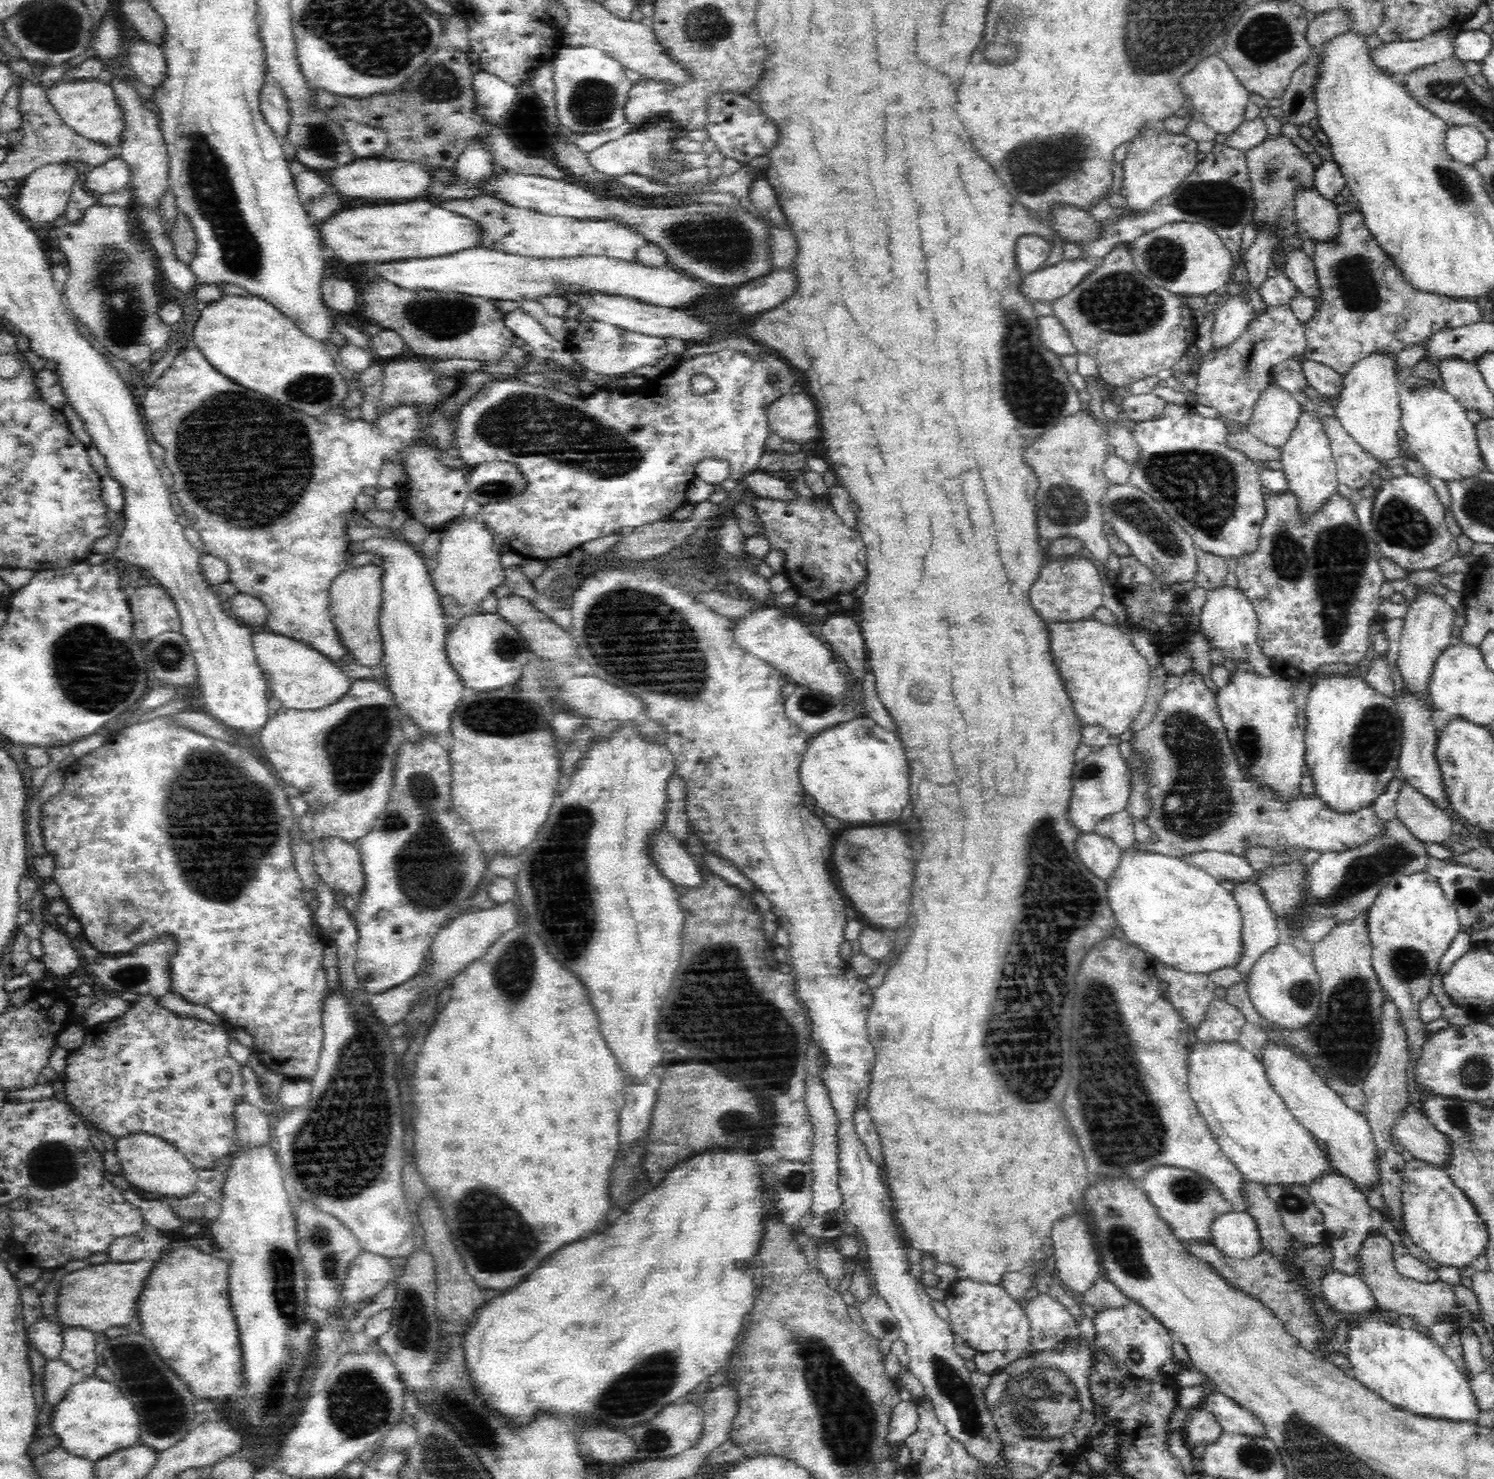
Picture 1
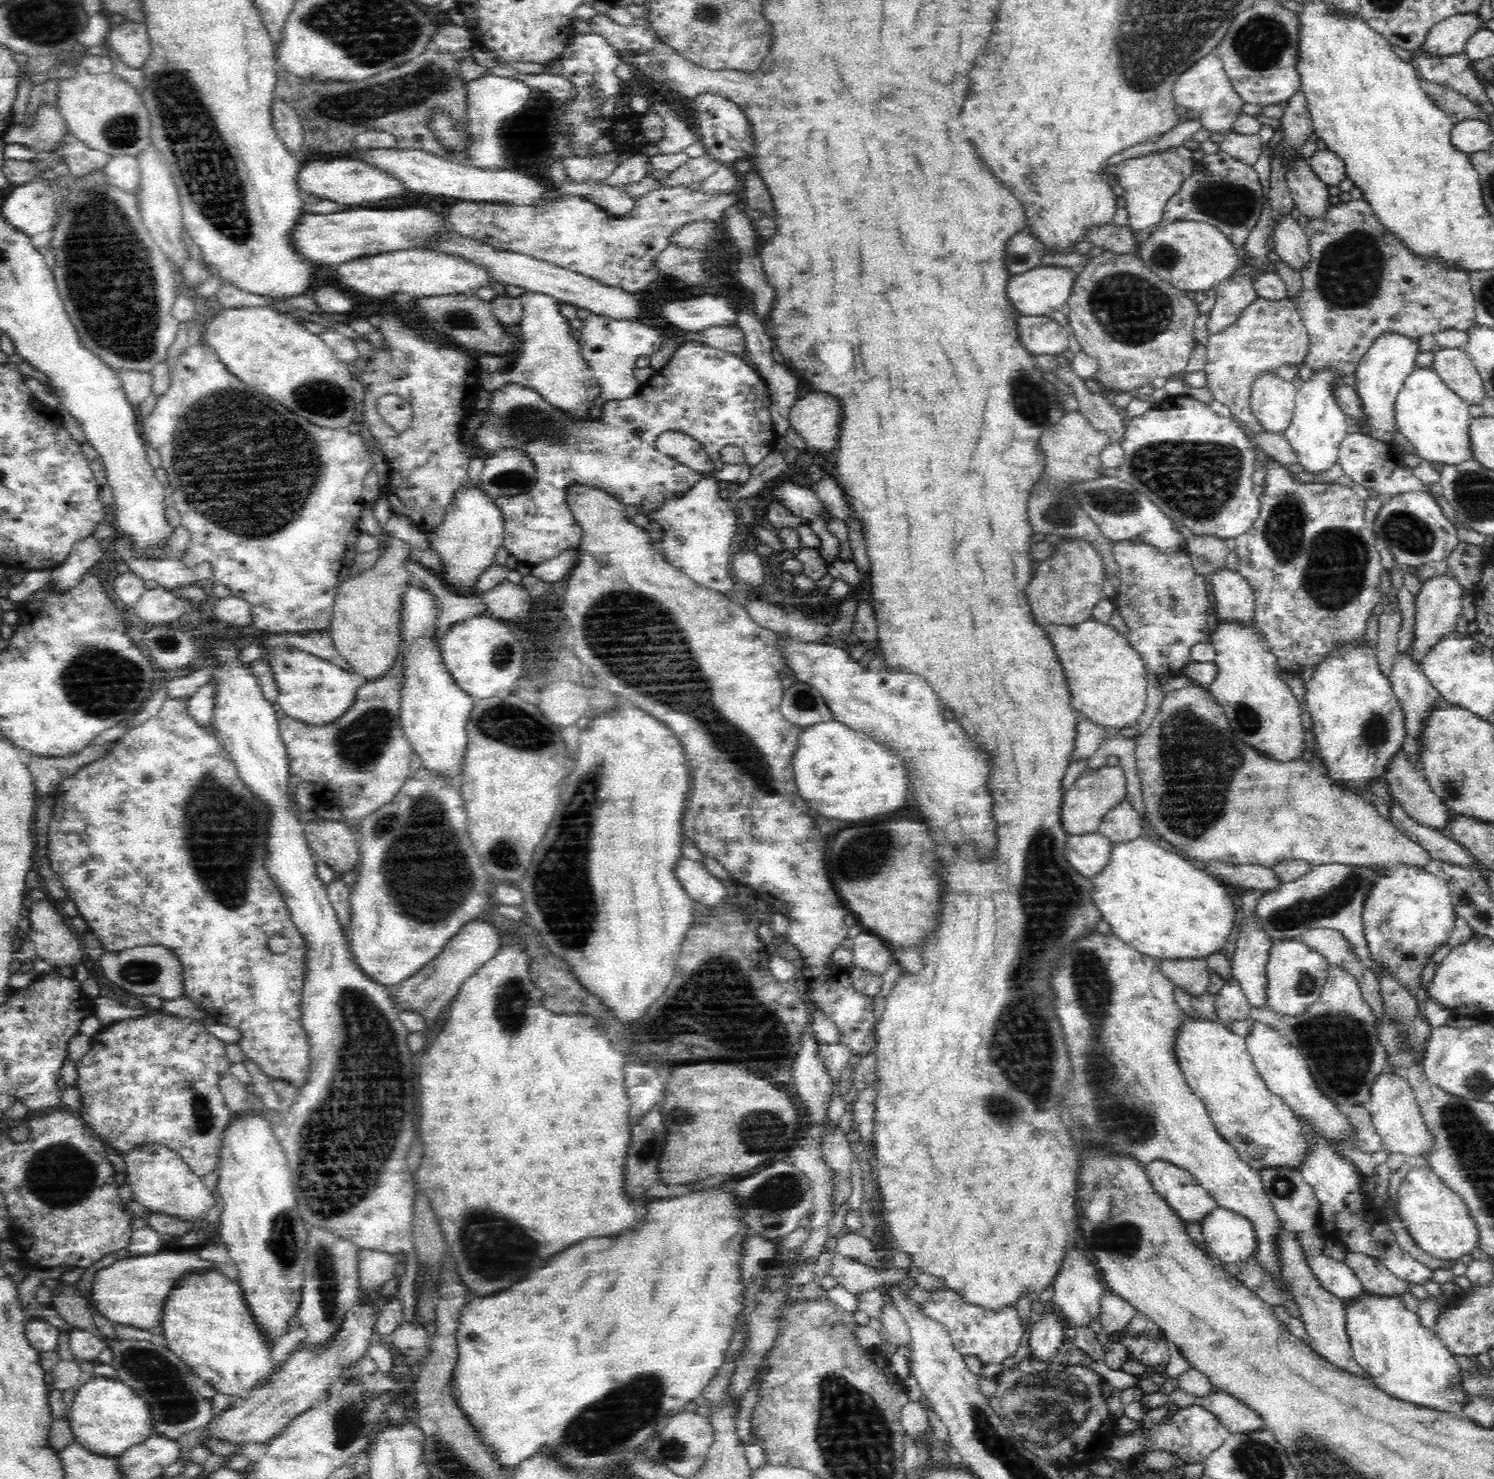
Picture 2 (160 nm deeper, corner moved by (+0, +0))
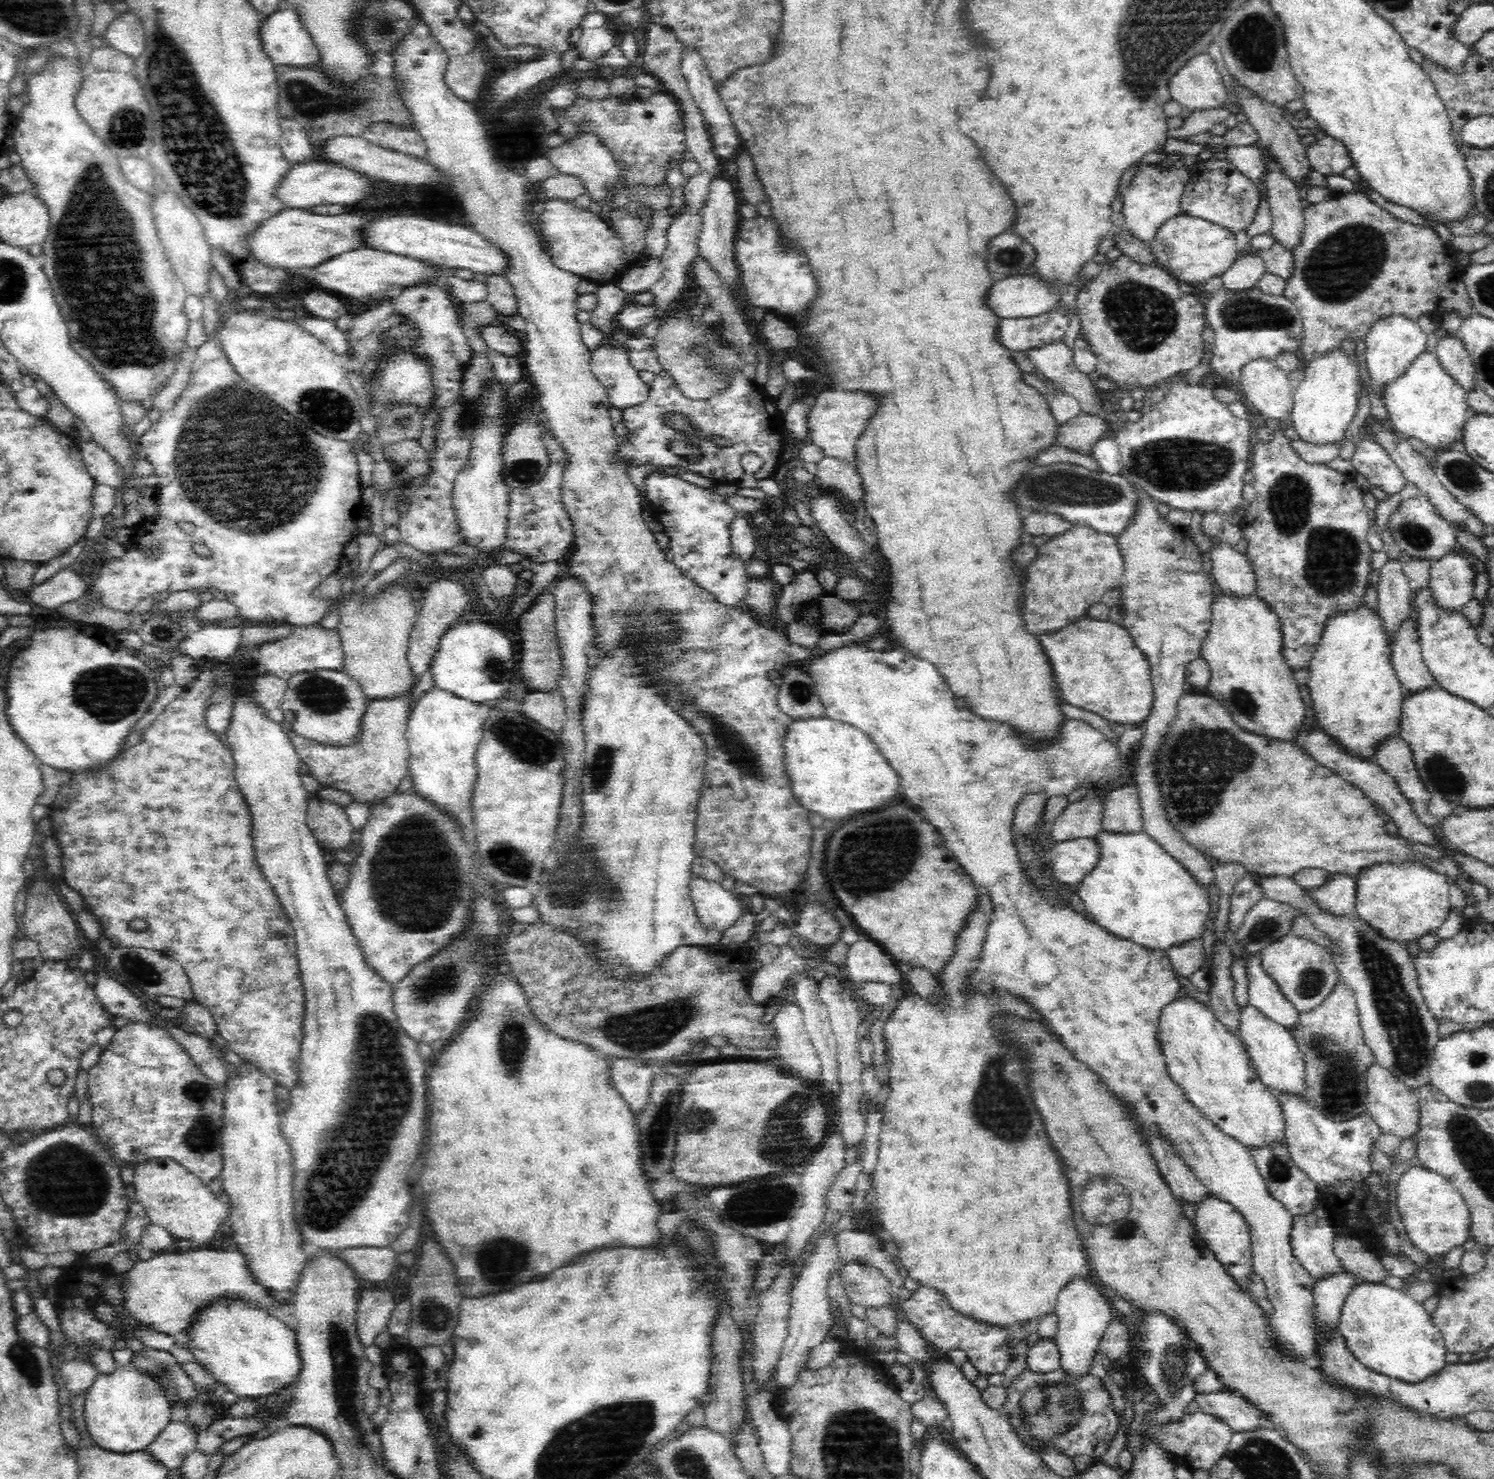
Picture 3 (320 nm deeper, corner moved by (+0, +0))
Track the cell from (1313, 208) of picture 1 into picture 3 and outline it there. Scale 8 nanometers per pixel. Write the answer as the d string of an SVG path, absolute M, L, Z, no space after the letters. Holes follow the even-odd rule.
M1234 86L1232 92L1237 96L1237 104L1247 116L1247 121L1258 131L1259 139L1257 144L1266 148L1273 157L1275 164L1281 168L1282 174L1293 182L1298 188L1306 190L1312 188L1312 170L1310 159L1307 157L1307 148L1300 143L1300 137L1296 129L1284 118L1282 112L1284 109L1280 106L1274 106L1269 102L1254 98L1247 90L1240 90L1239 86Z

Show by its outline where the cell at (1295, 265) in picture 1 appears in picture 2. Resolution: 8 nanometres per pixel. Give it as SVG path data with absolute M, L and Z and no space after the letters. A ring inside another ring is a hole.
M1292 215L1275 227L1276 253L1288 268L1300 273L1312 263L1309 239Z

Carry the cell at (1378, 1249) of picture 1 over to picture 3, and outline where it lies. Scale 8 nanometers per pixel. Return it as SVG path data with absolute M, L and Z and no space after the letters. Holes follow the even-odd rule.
M1337 1236L1333 1248L1344 1268L1357 1282L1383 1283L1388 1271L1381 1266L1378 1256L1370 1253L1364 1243L1352 1236Z

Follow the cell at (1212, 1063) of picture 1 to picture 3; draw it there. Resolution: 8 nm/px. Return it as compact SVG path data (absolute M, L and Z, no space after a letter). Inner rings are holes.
M1189 995L1176 998L1162 1010L1159 1027L1160 1043L1172 1079L1184 1089L1186 1097L1198 1109L1204 1111L1204 1115L1224 1134L1250 1149L1260 1150L1268 1146L1286 1145L1286 1119L1277 1093L1262 1082L1241 1037L1220 1022L1211 1009Z

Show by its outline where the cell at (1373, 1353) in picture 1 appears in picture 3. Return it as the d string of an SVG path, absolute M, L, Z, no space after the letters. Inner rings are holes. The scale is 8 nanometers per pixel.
M1357 1282L1352 1287L1342 1307L1339 1329L1352 1354L1364 1366L1408 1384L1424 1382L1426 1378L1434 1377L1453 1359L1447 1352L1442 1333L1436 1329L1431 1314L1424 1310L1422 1303L1413 1299L1405 1289L1394 1289L1384 1283Z

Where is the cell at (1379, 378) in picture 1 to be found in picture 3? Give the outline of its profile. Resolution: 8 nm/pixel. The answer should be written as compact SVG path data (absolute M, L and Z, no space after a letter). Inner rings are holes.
M1404 317L1384 318L1382 321L1372 324L1372 328L1366 337L1366 368L1370 378L1370 388L1376 396L1384 399L1384 390L1392 385L1392 382L1402 378L1402 374L1426 352L1426 333L1411 320Z

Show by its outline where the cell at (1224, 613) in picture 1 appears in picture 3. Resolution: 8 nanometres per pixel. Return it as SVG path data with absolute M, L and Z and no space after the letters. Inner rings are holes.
M1226 543L1216 544L1206 563L1225 597L1248 598L1255 594L1255 574L1244 553Z

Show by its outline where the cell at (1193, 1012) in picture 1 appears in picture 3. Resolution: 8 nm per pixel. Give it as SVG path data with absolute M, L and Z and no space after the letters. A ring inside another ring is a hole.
M1203 941L1186 942L1183 946L1172 947L1165 953L1173 972L1187 979L1198 972L1206 960Z

